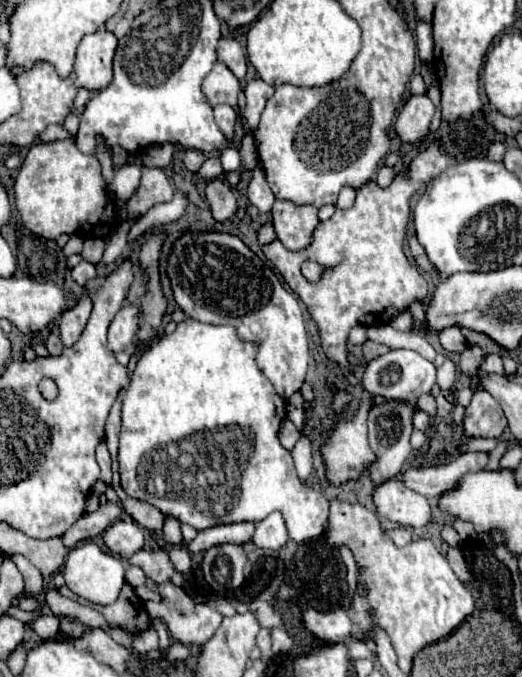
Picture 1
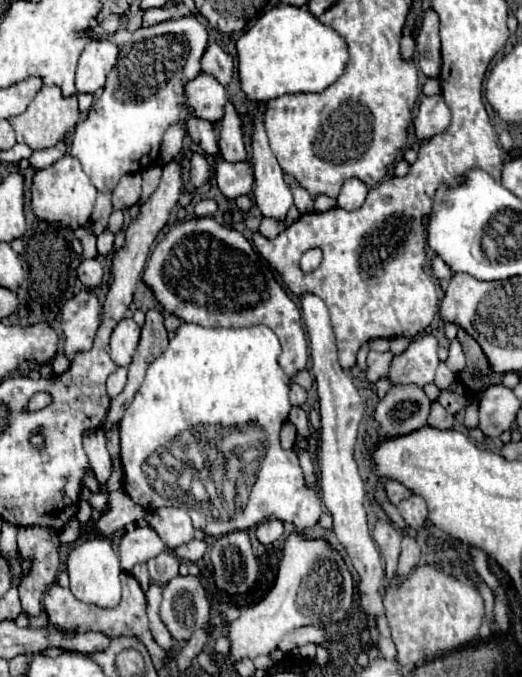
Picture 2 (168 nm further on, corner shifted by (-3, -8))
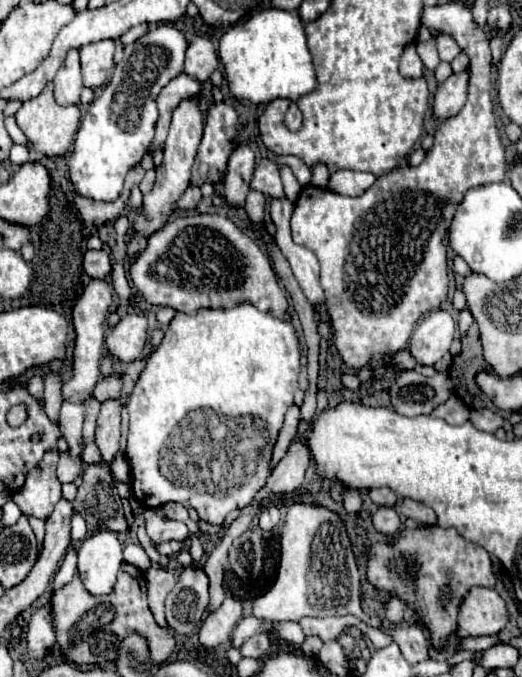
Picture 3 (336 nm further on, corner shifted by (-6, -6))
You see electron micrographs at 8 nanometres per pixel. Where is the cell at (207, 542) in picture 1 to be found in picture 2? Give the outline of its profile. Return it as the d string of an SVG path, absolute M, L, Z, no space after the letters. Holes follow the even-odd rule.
M192 538L190 542L186 544L180 544L174 548L174 554L182 560L190 560L190 562L198 562L206 552L206 542L204 540L196 540Z

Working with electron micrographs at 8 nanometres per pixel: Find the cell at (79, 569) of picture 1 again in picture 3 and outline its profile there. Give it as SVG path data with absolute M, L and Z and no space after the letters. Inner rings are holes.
M99 530L79 546L79 578L93 596L111 594L117 582L117 570L123 564L121 544L111 530Z

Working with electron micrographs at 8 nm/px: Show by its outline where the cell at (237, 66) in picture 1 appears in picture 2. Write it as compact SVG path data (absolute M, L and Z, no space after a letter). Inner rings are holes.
M208 44L206 52L202 54L202 72L214 78L232 78L234 60L226 54L218 44Z

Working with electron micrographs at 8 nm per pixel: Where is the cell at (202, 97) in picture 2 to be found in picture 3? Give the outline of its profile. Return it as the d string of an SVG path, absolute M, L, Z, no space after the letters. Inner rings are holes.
M179 74L173 82L169 82L169 86L165 86L165 90L161 90L161 94L157 98L157 106L159 106L157 134L155 134L149 150L144 154L140 162L145 171L155 168L151 154L155 151L155 148L163 148L167 132L169 132L171 114L177 108L177 104L181 100L189 100L189 98L199 100L201 96L203 96L203 84L199 80L195 80L195 78L191 78L189 74Z

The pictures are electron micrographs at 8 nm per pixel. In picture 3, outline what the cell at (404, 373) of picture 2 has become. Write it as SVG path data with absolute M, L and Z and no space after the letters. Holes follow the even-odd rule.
M435 310L423 318L423 322L411 334L409 352L419 366L435 366L437 360L449 350L455 336L457 322L445 310Z

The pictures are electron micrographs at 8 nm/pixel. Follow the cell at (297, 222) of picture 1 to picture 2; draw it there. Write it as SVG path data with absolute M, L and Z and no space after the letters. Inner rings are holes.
M284 174L284 180L286 180L286 184L288 184L288 188L290 188L292 196L294 196L294 204L298 206L300 214L312 212L312 210L314 210L314 198L312 198L312 196L294 180L294 176Z

